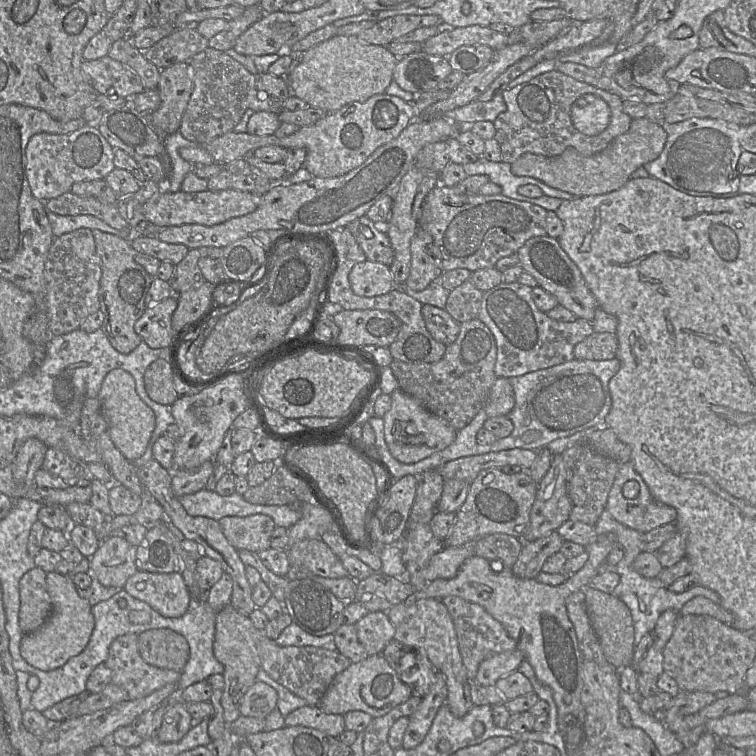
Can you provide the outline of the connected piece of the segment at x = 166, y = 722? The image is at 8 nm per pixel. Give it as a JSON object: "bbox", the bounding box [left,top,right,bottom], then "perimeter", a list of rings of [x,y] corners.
{"bbox":[157,701,191,743],"perimeter":[[[176,701],[165,712],[157,739],[162,743],[180,741],[191,729],[191,719],[186,703]]]}

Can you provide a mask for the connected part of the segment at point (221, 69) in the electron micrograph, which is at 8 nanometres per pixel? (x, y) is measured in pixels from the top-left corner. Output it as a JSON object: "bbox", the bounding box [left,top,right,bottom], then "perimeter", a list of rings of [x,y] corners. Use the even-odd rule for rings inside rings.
{"bbox":[179,47,291,145],"perimeter":[[[208,47],[186,62],[193,69],[194,88],[179,131],[199,145],[233,131],[247,109],[279,113],[291,93],[286,77],[269,72],[252,74],[225,51]]]}

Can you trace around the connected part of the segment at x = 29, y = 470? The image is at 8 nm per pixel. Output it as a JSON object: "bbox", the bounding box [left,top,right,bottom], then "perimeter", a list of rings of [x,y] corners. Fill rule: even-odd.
{"bbox":[12,438,48,486],"perimeter":[[[36,438],[27,439],[12,463],[14,479],[22,486],[35,486],[35,474],[41,468],[48,447]]]}

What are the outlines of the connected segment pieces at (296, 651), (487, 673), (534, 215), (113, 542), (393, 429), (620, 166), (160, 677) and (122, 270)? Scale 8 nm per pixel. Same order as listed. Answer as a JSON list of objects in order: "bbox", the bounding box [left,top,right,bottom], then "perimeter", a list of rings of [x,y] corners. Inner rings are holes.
[{"bbox":[256,632,352,706],"perimeter":[[[261,632],[256,642],[256,650],[261,668],[277,683],[296,696],[304,699],[307,705],[318,706],[334,677],[352,663],[337,650],[327,650],[314,646],[279,646]]]},{"bbox":[475,649,524,686],"perimeter":[[[518,649],[493,654],[481,662],[475,680],[482,686],[494,686],[499,678],[517,671],[524,659]]]},{"bbox":[419,184,547,273],"perimeter":[[[438,184],[426,196],[419,220],[419,227],[427,231],[441,253],[442,271],[465,268],[472,273],[494,267],[504,257],[517,253],[527,240],[547,235],[547,210],[541,206],[498,195],[466,195],[457,187]]]},{"bbox":[89,536,137,588],"perimeter":[[[118,536],[101,541],[89,559],[89,573],[105,587],[123,588],[137,569],[136,548]]]},{"bbox":[383,388,457,464],"perimeter":[[[400,388],[390,396],[391,408],[383,416],[384,436],[389,451],[396,460],[414,464],[445,449],[455,440],[457,430],[447,420],[428,411],[417,399]]]},{"bbox":[511,117,667,196],"perimeter":[[[646,117],[634,119],[627,132],[616,137],[595,155],[584,156],[574,148],[567,148],[561,155],[554,157],[525,153],[511,164],[511,171],[516,176],[533,177],[575,196],[600,195],[620,189],[636,169],[656,160],[666,141],[667,133],[663,126]]]},{"bbox":[105,634,181,700],"perimeter":[[[136,634],[117,637],[110,645],[105,665],[112,672],[111,683],[124,689],[130,700],[146,697],[181,677],[180,672],[146,663],[138,652]]]},{"bbox":[92,230,154,354],"perimeter":[[[92,230],[92,233],[96,252],[101,258],[99,307],[104,315],[101,329],[118,352],[128,354],[142,341],[134,325],[146,309],[145,298],[154,277],[135,261],[136,251],[126,238],[100,230]]]}]

